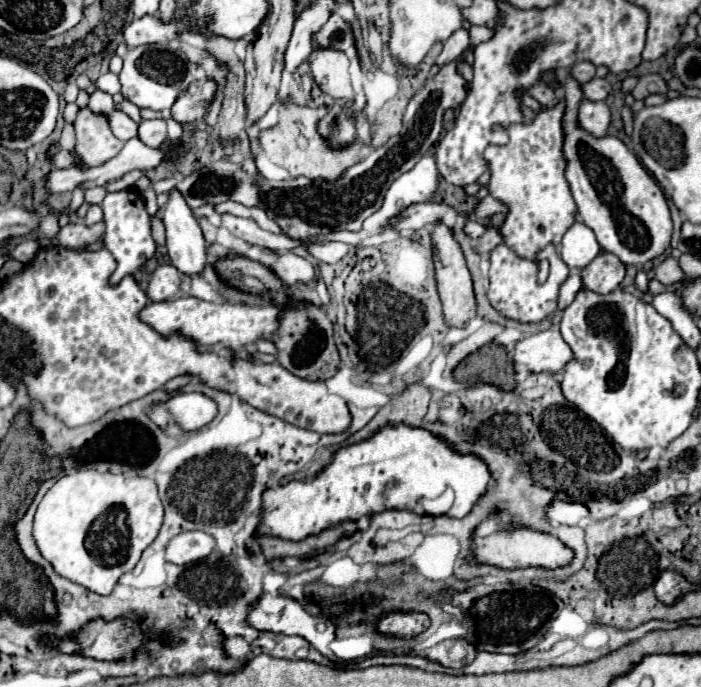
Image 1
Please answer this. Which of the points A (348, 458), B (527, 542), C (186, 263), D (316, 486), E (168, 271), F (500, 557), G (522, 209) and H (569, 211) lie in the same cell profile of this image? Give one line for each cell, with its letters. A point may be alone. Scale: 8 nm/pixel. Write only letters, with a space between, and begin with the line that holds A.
A D
B F
C
E
G H

